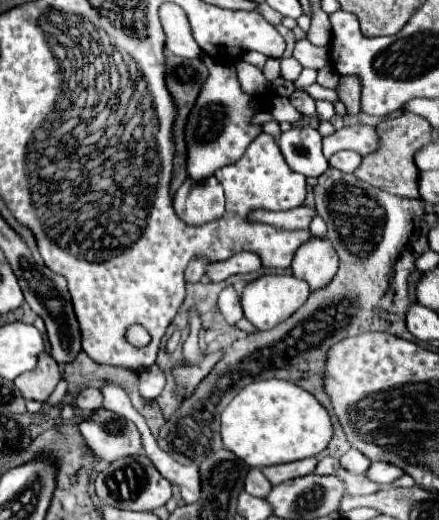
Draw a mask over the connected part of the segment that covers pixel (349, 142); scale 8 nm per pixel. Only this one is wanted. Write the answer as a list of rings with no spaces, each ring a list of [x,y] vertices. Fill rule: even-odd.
[[[344,126],[332,136],[324,138],[324,156],[330,158],[338,150],[354,150],[362,156],[378,150],[380,138],[374,126]]]

